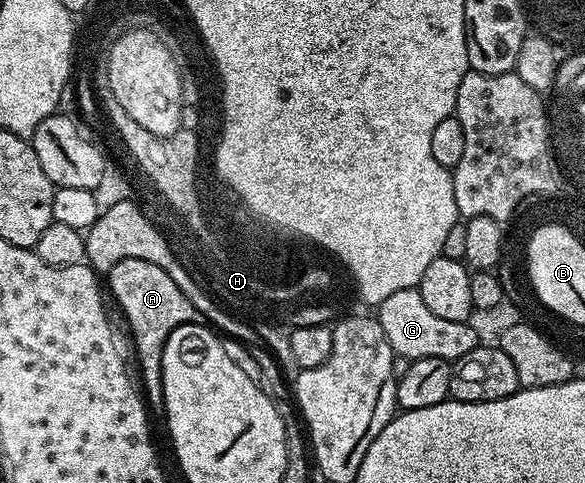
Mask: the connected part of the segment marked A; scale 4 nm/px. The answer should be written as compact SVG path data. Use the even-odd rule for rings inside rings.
M115 267L107 274L107 289L113 292L129 329L133 332L133 345L137 348L137 361L141 364L141 381L143 397L150 406L164 406L165 392L161 386L161 356L165 350L167 339L173 325L173 307L192 307L187 305L187 299L179 295L179 287L171 285L167 279L123 279L123 273L117 273ZM109 281L109 285L108 285ZM145 384L145 389L144 385Z

